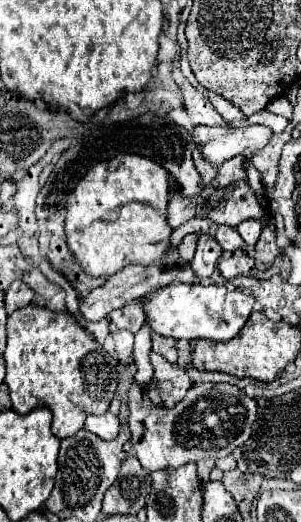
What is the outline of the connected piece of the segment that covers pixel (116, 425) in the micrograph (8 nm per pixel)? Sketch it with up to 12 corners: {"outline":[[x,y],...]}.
{"outline":[[111,411],[89,415],[85,429],[105,441],[119,437],[121,421]]}

